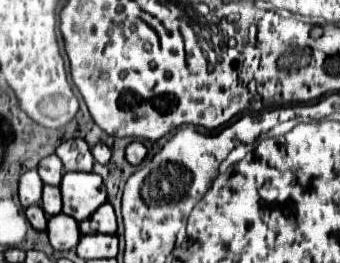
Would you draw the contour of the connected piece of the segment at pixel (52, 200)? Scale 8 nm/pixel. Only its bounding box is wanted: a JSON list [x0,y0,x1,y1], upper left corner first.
[40,185,62,215]

